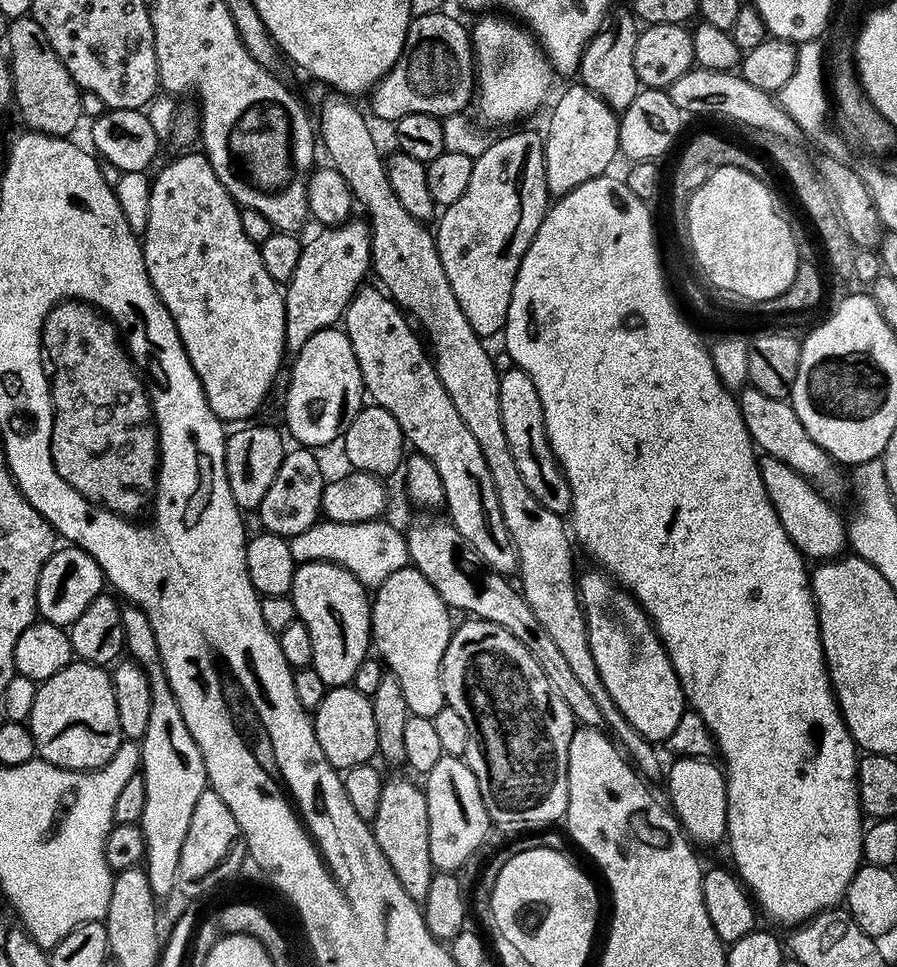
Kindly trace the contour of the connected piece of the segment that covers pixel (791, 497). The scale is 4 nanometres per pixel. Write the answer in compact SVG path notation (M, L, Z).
M764 456L760 460L760 473L766 486L766 494L786 534L796 543L801 553L812 562L837 559L848 544L848 529L845 521L840 521L840 516L836 513L836 508L832 505L835 503L829 497L823 496L805 476L800 476L793 468L786 467L773 456Z

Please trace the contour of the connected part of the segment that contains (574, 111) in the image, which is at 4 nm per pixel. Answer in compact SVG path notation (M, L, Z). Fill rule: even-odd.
M579 82L573 83L573 88L568 88L560 97L556 100L556 105L552 108L552 117L548 120L548 132L544 136L544 169L546 170L546 186L548 187L549 193L553 197L559 198L565 196L570 190L574 190L578 186L582 186L582 182L590 182L594 178L605 175L609 171L608 168L612 163L615 162L616 156L618 160L618 153L620 152L620 121L617 113L612 113L612 108L599 96L599 91L593 90L591 87L585 86Z

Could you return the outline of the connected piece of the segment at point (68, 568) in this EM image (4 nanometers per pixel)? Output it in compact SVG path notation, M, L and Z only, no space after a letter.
M60 546L52 553L52 556L42 566L42 574L38 574L38 590L36 591L36 610L39 619L67 626L94 602L106 588L104 572L98 566L98 562L88 552L75 546Z

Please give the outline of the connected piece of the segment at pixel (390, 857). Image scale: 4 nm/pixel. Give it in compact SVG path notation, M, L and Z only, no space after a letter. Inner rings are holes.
M389 775L382 786L382 803L378 806L374 831L382 854L386 854L386 862L390 862L398 882L402 882L402 890L406 890L412 900L423 902L434 875L430 858L428 798L425 789L419 788L414 781L407 780L404 776Z

